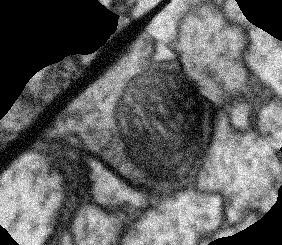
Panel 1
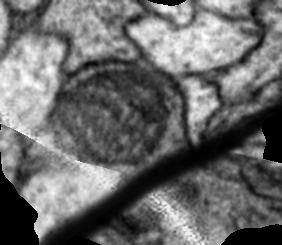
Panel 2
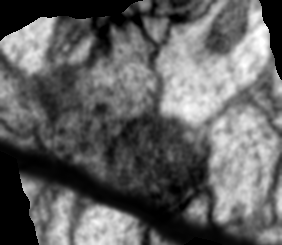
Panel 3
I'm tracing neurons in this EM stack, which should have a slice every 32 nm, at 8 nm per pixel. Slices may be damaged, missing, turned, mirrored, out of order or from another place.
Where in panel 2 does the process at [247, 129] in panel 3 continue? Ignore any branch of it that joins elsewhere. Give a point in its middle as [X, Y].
[25, 84]

